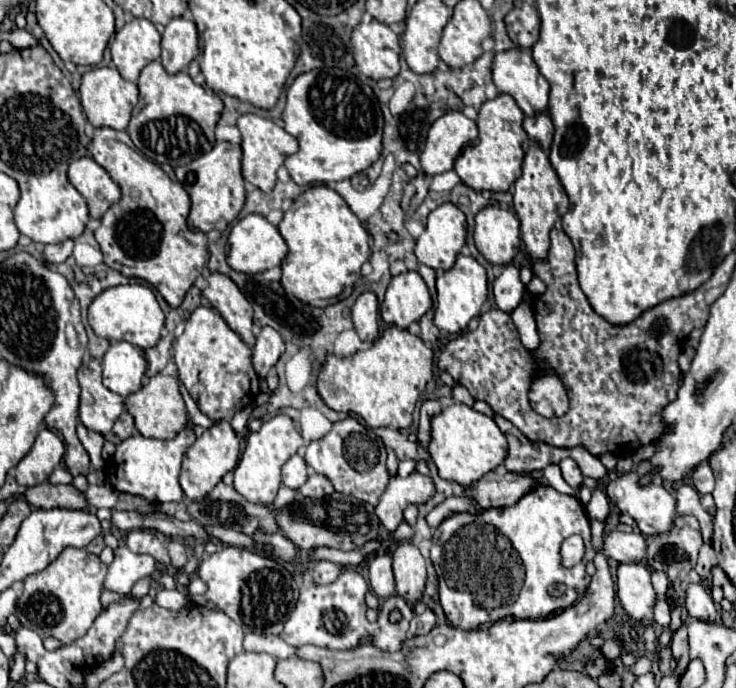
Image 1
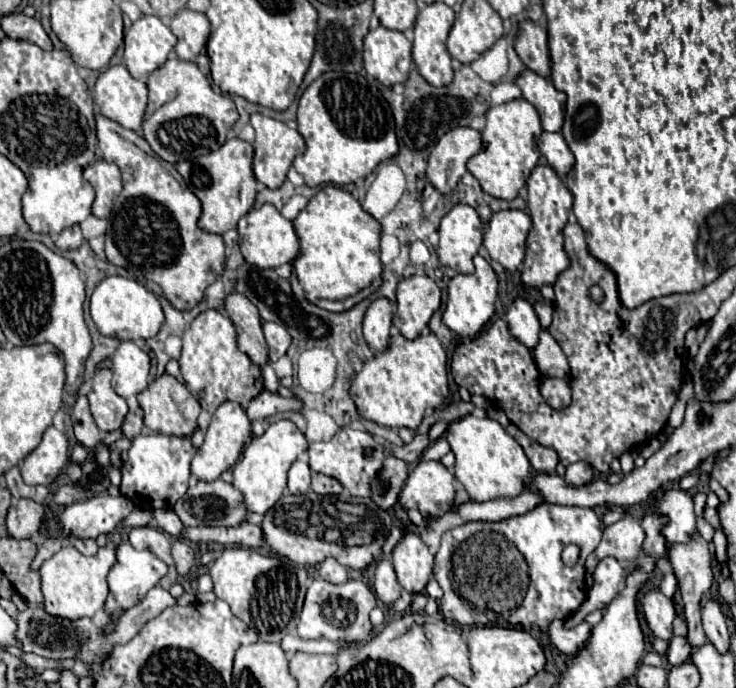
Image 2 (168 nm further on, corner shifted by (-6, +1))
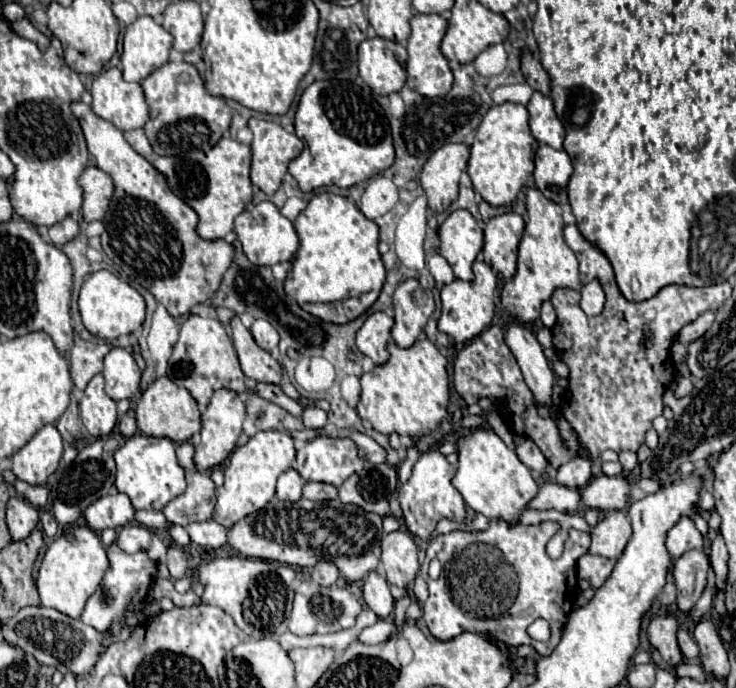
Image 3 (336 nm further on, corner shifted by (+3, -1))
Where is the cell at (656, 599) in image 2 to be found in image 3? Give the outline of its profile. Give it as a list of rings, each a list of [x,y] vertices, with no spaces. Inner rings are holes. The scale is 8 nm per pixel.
[[[656,617],[652,619],[648,627],[648,637],[650,643],[660,651],[662,659],[674,669],[676,665],[682,663],[682,651],[676,643],[676,631],[678,631],[678,621],[672,617]]]

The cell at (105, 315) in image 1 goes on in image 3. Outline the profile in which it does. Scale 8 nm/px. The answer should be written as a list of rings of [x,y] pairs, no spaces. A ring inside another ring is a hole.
[[[106,269],[92,273],[84,281],[78,297],[78,309],[82,315],[84,327],[100,339],[116,339],[120,335],[130,335],[142,327],[146,317],[144,297],[134,287],[120,281],[116,275],[112,275]]]

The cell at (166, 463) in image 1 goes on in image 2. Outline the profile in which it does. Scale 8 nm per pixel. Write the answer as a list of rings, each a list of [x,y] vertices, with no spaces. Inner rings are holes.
[[[141,433],[133,439],[129,459],[121,467],[123,481],[121,493],[131,499],[137,507],[145,509],[173,509],[175,501],[187,493],[189,485],[189,463],[195,455],[195,447],[189,437],[169,437],[161,433]]]

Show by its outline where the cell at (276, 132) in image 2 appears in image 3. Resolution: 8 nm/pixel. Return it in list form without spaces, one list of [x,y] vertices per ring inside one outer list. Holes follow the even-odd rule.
[[[250,119],[248,127],[254,133],[254,141],[252,141],[252,173],[250,173],[252,183],[258,185],[266,195],[274,195],[278,191],[278,187],[282,185],[282,177],[288,171],[288,163],[302,153],[304,143],[294,133],[288,133],[284,127],[280,127],[278,123],[272,123],[272,121]]]

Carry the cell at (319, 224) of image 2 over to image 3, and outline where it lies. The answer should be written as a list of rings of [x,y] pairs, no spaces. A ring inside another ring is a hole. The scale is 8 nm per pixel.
[[[320,193],[298,215],[294,227],[300,237],[300,249],[294,259],[294,269],[284,281],[286,295],[298,303],[304,311],[310,311],[310,315],[336,325],[350,323],[358,319],[362,313],[366,313],[378,299],[386,279],[386,269],[378,253],[378,225],[366,219],[362,211],[346,197],[334,193]],[[340,301],[344,301],[344,311],[342,309],[338,311]]]

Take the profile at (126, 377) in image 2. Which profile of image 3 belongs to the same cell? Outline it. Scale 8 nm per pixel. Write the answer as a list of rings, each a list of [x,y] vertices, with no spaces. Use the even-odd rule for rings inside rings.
[[[112,347],[112,351],[104,357],[104,371],[106,379],[106,393],[114,399],[130,399],[140,391],[140,369],[134,361],[134,357],[122,349]]]

